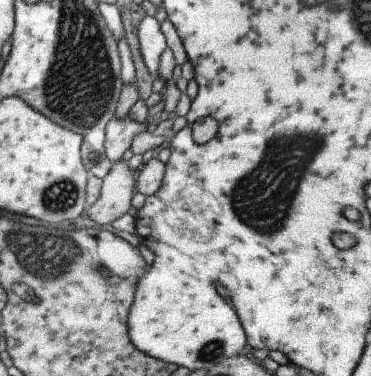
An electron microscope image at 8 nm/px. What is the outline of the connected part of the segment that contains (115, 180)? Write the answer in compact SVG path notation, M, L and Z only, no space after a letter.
M127 149L117 162L111 163L109 172L102 179L100 195L92 205L86 207L87 217L99 226L111 224L129 210L136 175L129 168L133 155Z

